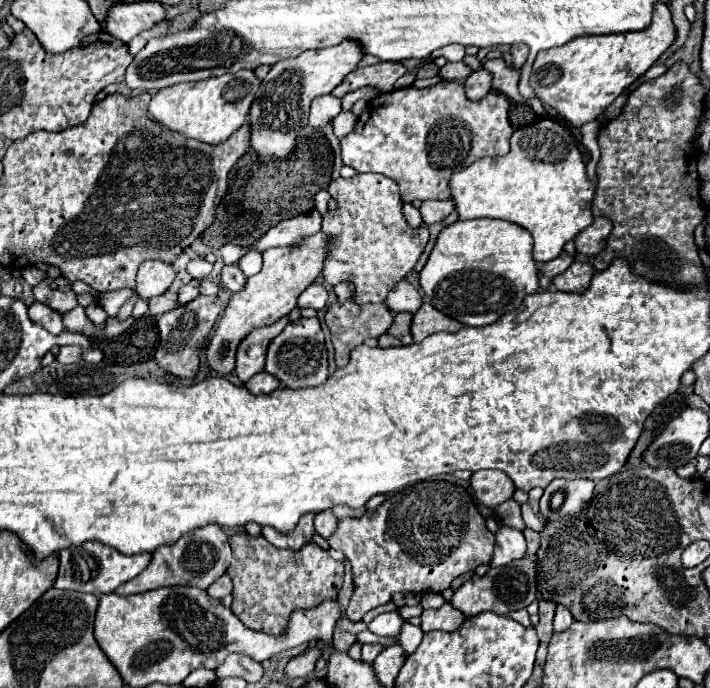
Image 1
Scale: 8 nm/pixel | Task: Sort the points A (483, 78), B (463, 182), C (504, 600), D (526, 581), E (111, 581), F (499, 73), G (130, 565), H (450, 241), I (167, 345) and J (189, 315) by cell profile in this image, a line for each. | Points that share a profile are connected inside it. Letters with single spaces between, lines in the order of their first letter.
A
B
C D
E G
F
H
I J

